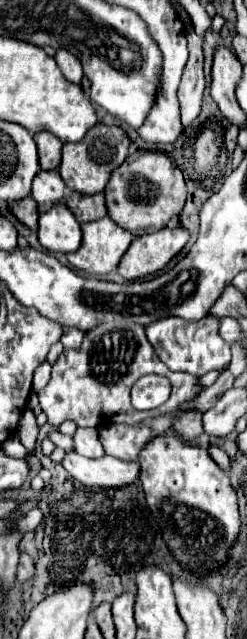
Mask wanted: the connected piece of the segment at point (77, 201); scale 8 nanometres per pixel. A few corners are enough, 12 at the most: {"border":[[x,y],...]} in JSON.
{"border":[[72,192],[64,202],[84,224],[106,216],[104,194]]}

